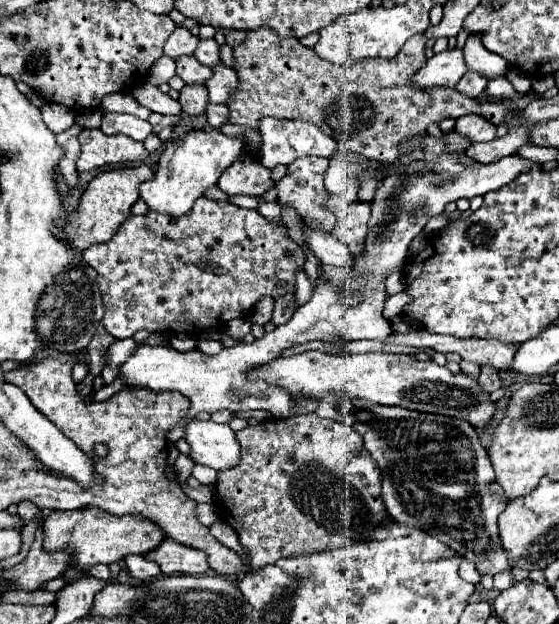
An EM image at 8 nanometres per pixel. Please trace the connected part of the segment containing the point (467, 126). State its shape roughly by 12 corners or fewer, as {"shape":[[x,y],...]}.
{"shape":[[481,115],[459,117],[455,131],[473,141],[491,141],[497,127]]}

